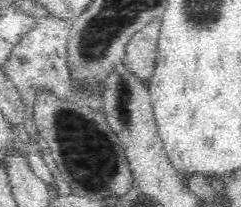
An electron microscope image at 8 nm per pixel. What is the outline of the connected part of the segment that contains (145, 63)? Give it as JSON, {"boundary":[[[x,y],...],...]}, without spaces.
{"boundary":[[[153,18],[153,22],[133,36],[124,54],[124,64],[132,74],[145,82],[150,80],[156,70],[160,27],[161,18]]]}

